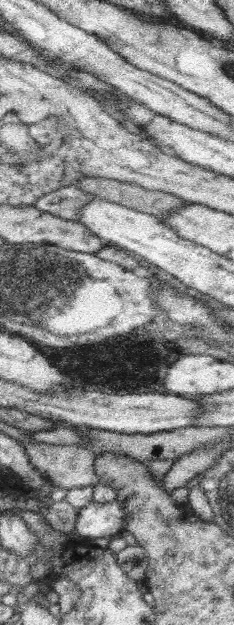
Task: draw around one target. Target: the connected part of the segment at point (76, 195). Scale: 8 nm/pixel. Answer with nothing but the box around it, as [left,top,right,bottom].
[35,184,97,221]

